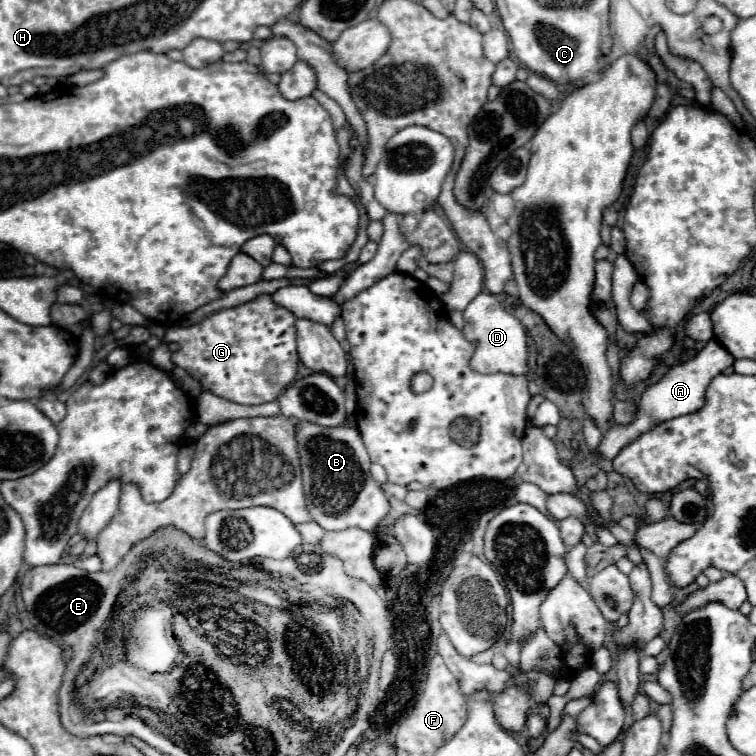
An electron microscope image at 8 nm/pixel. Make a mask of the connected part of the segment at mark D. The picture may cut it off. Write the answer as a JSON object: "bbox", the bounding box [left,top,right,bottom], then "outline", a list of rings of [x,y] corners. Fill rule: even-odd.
{"bbox":[464,292,528,376],"outline":[[[480,292],[464,310],[464,320],[464,336],[476,344],[476,352],[470,360],[472,370],[480,374],[504,372],[512,376],[524,376],[528,372],[528,344],[524,326],[512,314],[508,314],[492,294]]]}

